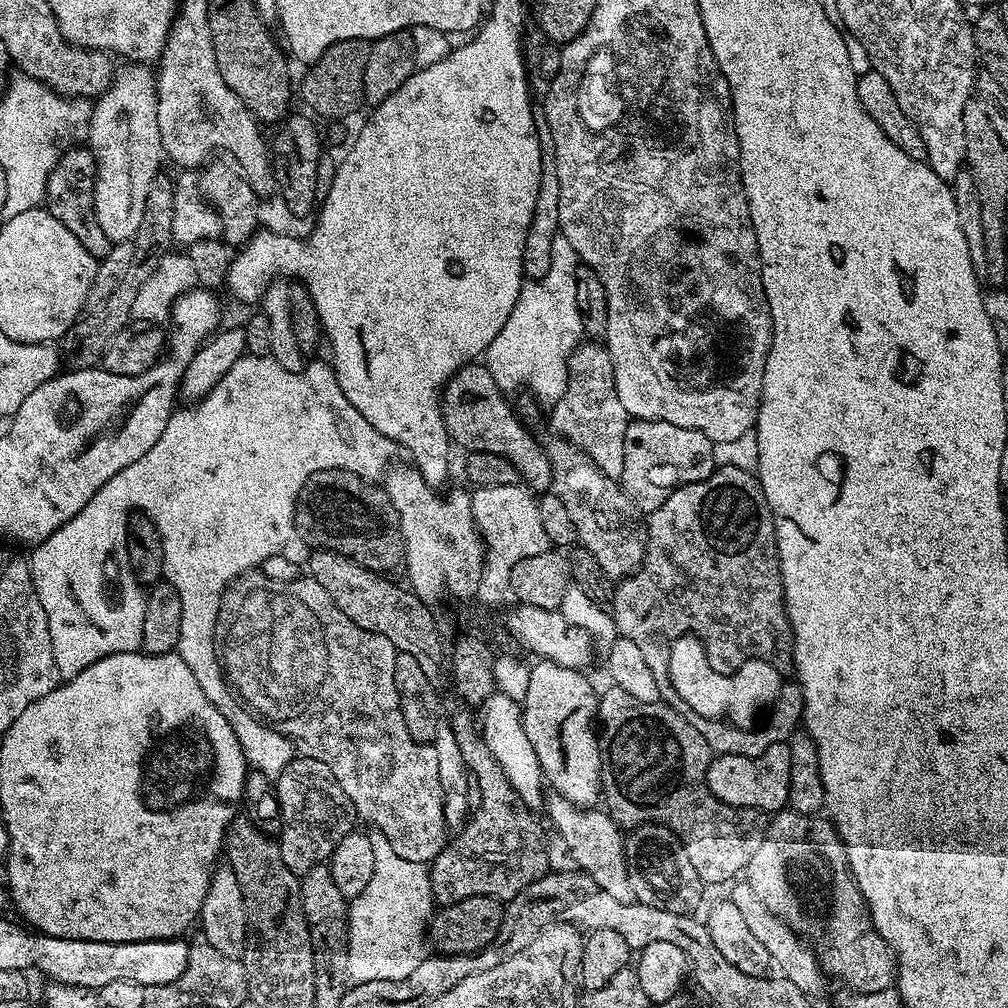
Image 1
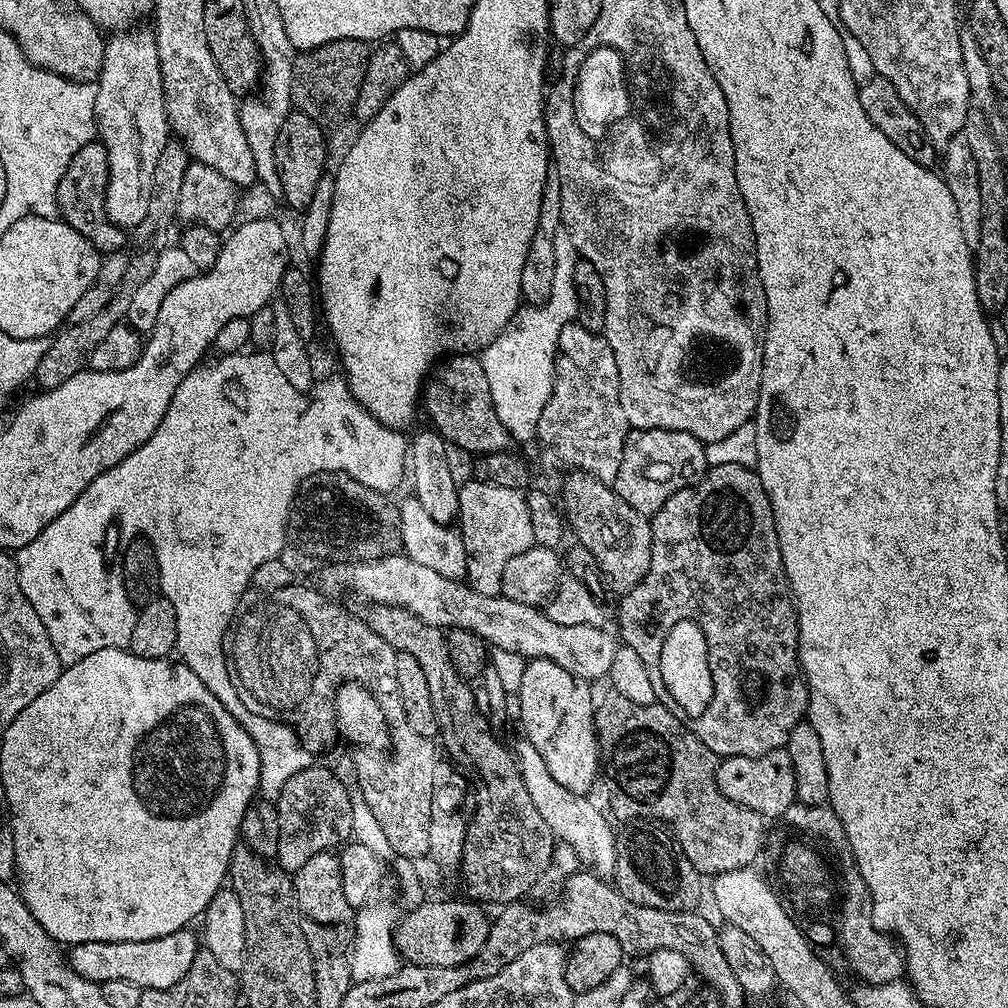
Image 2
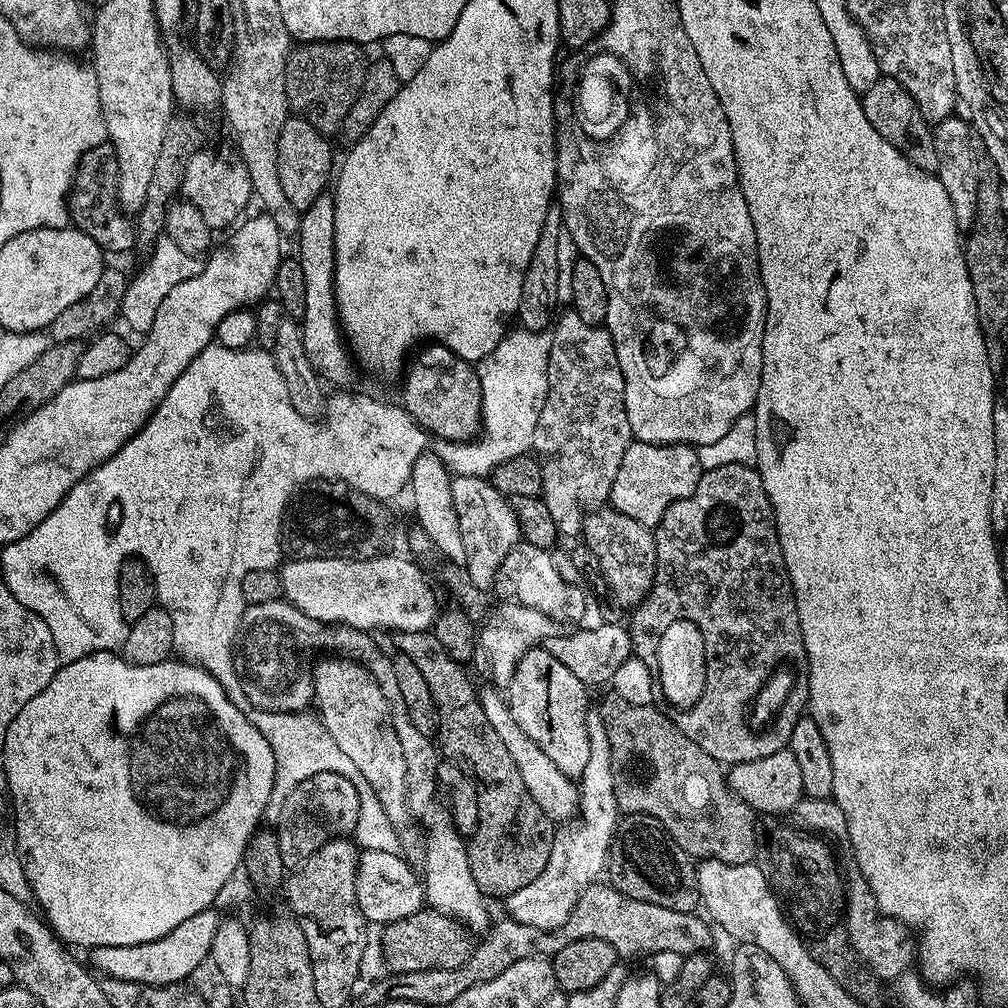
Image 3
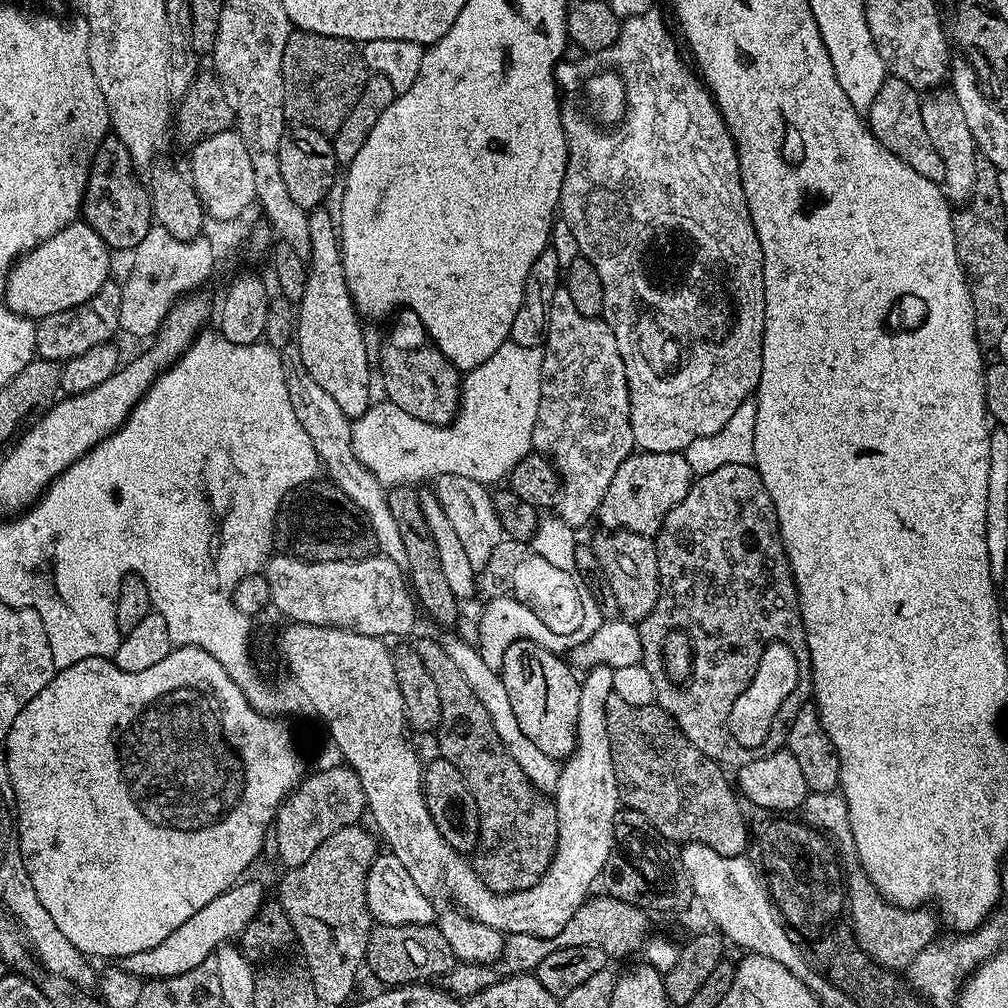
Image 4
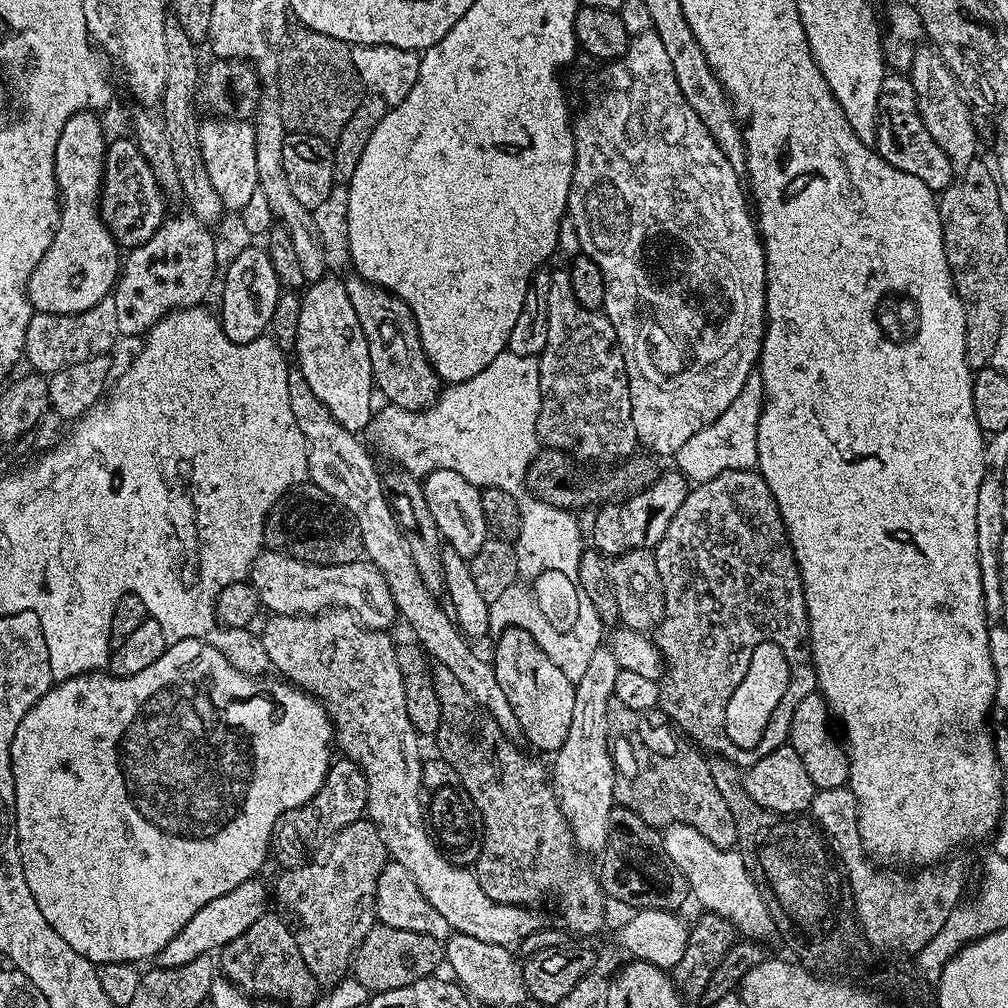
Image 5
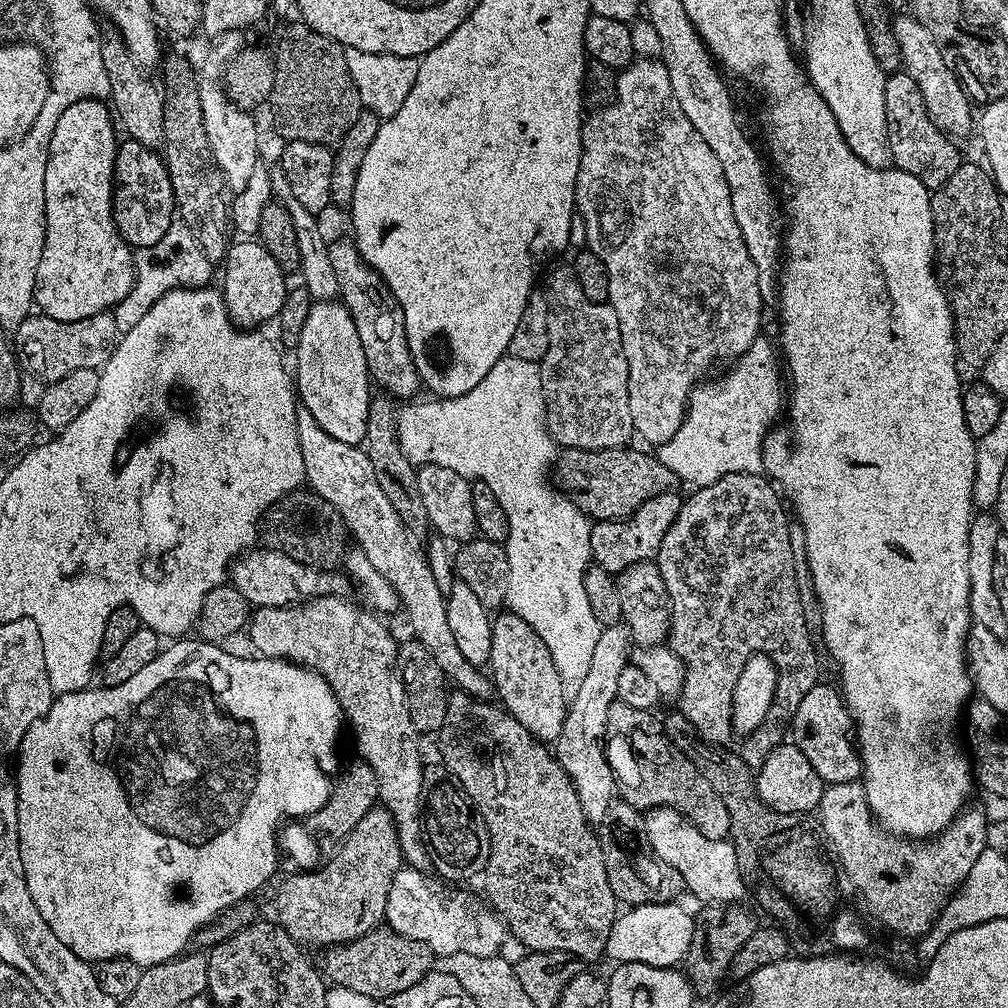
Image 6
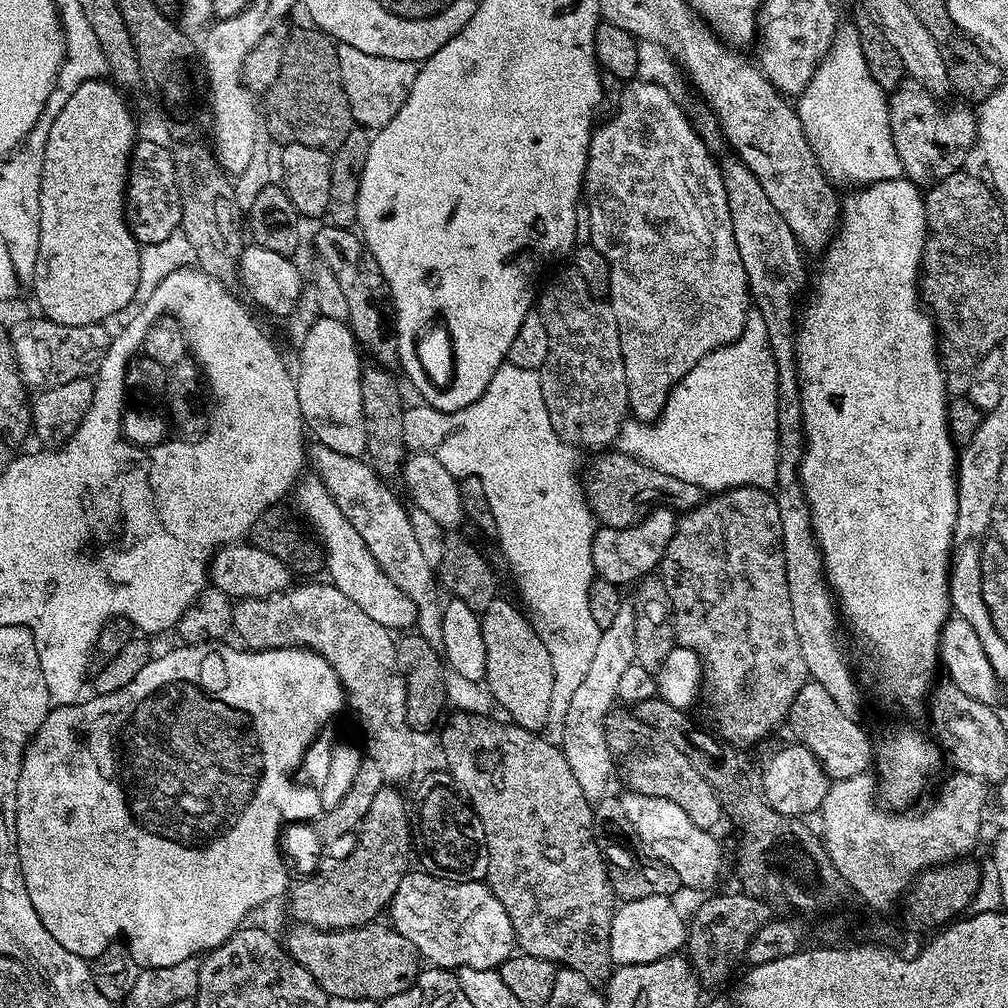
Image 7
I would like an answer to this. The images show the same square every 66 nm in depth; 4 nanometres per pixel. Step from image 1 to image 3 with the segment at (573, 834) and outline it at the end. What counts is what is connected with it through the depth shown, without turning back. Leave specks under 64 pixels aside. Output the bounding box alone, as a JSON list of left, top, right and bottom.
[478,687,578,822]

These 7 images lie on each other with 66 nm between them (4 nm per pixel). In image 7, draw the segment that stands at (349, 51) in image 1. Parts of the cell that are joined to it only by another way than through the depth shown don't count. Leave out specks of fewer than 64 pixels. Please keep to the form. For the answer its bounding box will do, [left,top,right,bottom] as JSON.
[266,26,354,154]

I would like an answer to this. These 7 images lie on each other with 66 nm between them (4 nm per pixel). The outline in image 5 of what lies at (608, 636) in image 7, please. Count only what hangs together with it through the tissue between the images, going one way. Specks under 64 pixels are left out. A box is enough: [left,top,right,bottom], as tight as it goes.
[554,646,620,854]

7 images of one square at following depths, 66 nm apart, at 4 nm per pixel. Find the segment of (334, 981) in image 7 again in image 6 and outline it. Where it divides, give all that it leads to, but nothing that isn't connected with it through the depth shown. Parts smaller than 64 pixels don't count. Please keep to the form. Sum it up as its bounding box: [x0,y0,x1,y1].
[322,926,434,1002]

